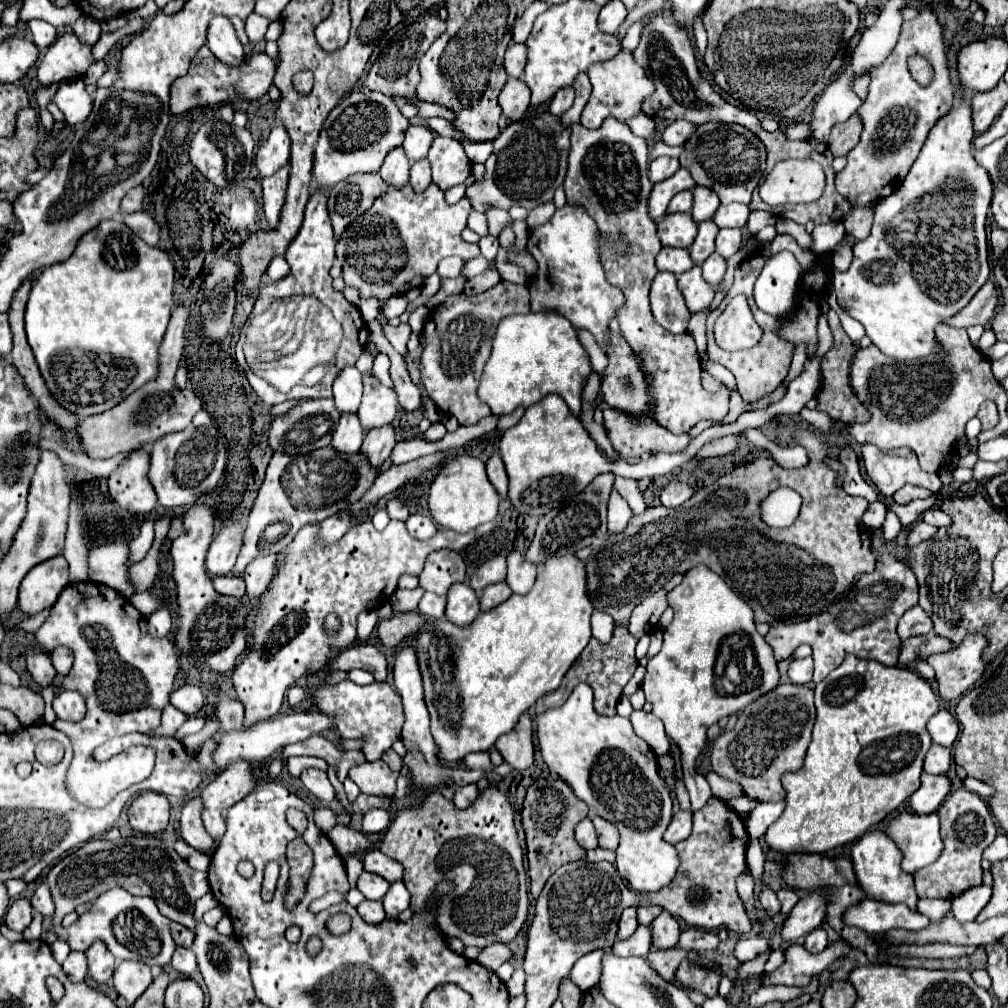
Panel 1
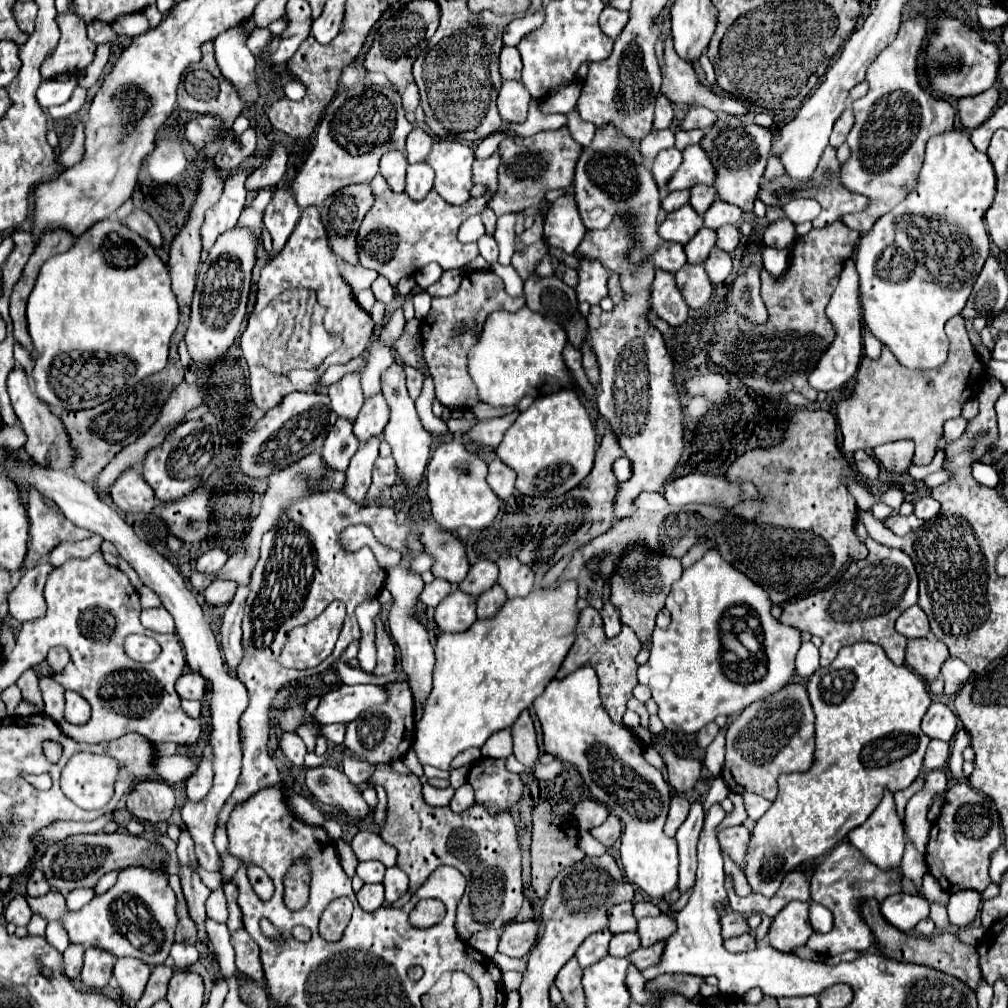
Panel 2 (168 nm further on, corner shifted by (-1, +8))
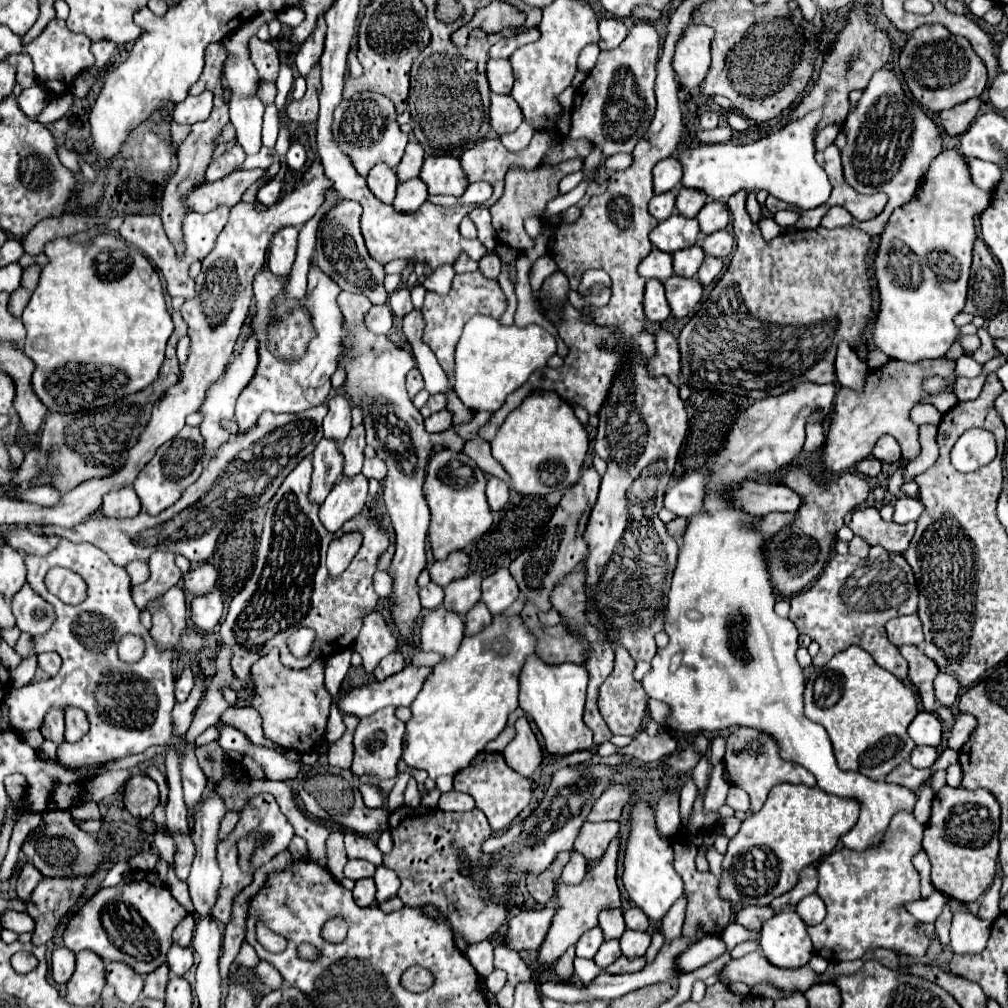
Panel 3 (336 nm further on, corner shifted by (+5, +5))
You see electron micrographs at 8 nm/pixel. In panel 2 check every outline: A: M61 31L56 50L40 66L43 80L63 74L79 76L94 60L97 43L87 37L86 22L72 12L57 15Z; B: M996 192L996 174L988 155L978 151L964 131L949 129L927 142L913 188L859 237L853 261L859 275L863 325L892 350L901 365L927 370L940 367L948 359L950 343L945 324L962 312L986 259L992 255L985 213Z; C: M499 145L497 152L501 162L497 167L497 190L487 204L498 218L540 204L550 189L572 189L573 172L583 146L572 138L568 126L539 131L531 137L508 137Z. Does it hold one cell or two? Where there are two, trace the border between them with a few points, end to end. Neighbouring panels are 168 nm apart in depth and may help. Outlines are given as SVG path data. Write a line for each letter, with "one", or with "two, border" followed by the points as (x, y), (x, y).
A: one
B: one
C: one

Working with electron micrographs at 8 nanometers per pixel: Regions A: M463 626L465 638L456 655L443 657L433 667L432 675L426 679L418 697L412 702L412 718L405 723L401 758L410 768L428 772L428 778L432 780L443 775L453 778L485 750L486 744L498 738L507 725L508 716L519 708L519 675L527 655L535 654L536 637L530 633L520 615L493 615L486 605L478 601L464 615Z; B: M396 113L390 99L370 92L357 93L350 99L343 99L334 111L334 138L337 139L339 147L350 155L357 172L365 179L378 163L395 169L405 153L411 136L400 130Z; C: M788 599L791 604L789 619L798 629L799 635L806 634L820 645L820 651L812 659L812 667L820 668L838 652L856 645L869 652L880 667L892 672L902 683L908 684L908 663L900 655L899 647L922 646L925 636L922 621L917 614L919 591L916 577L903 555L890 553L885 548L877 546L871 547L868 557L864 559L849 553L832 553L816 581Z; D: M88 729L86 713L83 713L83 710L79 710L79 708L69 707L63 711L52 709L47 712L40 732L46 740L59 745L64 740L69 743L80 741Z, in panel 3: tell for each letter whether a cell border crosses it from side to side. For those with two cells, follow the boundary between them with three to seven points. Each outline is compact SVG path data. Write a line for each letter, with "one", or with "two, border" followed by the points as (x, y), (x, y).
A: two, border (493, 615), (491, 621), (484, 628), (471, 636), (465, 637)
B: one
C: two, border (916, 613), (897, 615), (884, 625), (886, 637), (898, 647)
D: two, border (63, 711), (64, 725), (65, 739)

